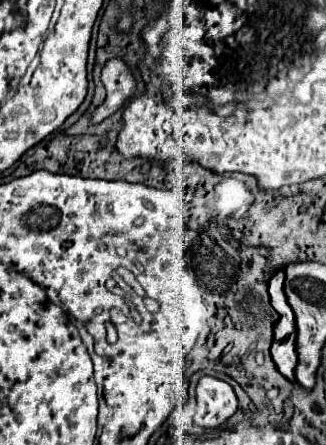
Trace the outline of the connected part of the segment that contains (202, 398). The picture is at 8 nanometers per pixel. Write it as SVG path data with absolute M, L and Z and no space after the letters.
M205 375L197 383L197 413L195 425L199 427L219 427L223 425L233 413L237 413L239 401L233 387L219 379Z

